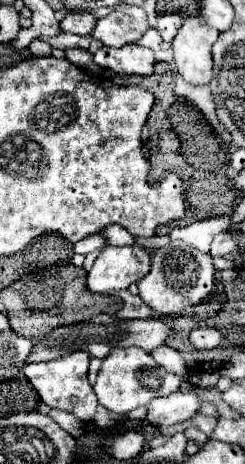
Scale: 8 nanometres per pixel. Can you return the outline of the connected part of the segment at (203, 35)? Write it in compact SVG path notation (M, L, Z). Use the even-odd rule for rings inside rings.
M187 16L179 28L173 50L179 76L187 76L191 84L207 84L213 78L211 46L219 32L203 20L203 16Z

